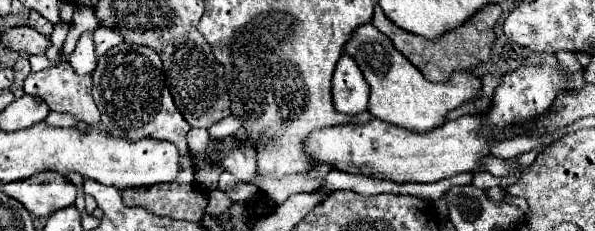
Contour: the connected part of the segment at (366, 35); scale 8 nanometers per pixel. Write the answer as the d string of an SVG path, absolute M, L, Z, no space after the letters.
M370 22L364 26L358 26L350 40L344 44L344 52L352 56L362 70L368 86L370 86L370 104L368 112L374 118L380 118L384 122L410 128L410 130L432 130L436 126L442 126L446 112L450 112L454 106L460 106L464 100L472 100L480 90L480 80L472 76L470 72L458 72L448 82L428 82L422 78L422 74L412 66L394 46L392 42Z

